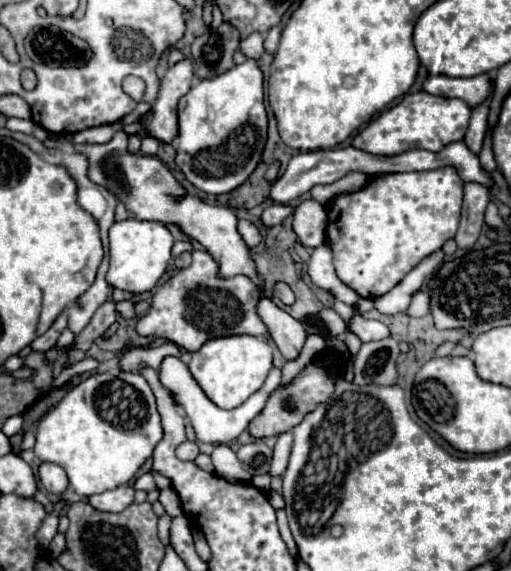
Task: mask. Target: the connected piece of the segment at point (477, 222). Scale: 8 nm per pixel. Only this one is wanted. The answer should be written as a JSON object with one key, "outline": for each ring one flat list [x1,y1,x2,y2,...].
{"outline":[[466,183,464,187,464,205,462,221,456,233,456,243,460,249,472,247,484,225,484,211,488,203,488,189,478,183]]}

